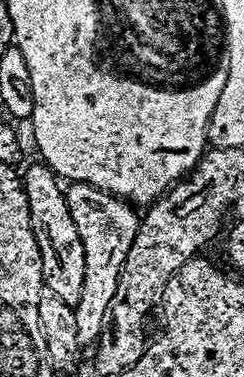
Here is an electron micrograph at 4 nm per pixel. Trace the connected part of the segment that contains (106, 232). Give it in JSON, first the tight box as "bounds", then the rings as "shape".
{"bounds":[66,182,148,337],"shape":[[[71,182],[66,185],[69,210],[75,215],[83,239],[87,273],[83,293],[77,305],[77,328],[80,337],[104,335],[109,313],[115,303],[118,280],[121,278],[127,257],[133,254],[147,221],[148,205],[134,191],[123,197],[101,190],[92,184]]]}

